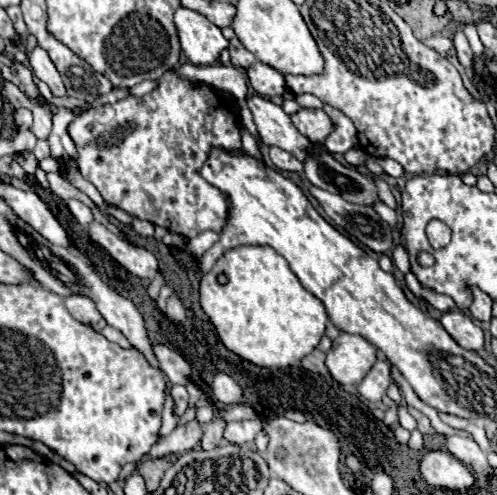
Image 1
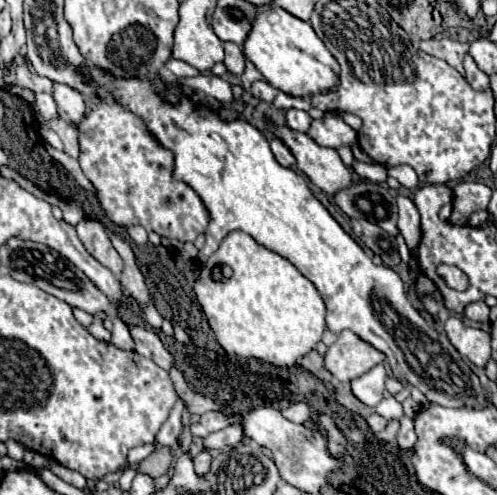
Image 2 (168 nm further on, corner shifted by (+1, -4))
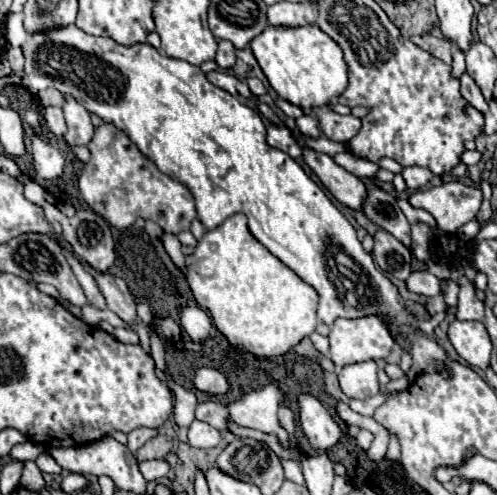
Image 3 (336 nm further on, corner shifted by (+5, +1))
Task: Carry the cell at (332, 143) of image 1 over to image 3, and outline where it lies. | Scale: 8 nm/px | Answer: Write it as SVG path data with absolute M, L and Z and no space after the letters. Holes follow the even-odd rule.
M351 152L335 154L333 160L335 160L339 166L343 166L345 170L349 170L351 174L359 176L359 178L371 178L371 176L379 170L379 166L377 166L375 162L369 162L369 160L365 160L365 158L359 158L359 156L351 154Z

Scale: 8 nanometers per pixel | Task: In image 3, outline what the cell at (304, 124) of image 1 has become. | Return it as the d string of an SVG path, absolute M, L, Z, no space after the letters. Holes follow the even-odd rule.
M317 108L315 114L317 114L319 130L323 132L323 136L329 140L335 140L335 142L347 144L361 128L361 120L351 116L351 114L341 116L341 114L331 112L327 108Z

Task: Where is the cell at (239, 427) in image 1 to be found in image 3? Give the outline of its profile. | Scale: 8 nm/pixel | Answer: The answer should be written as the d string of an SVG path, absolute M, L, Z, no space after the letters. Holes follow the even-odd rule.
M195 420L189 426L189 444L195 448L213 448L221 442L221 432L217 428L211 428L209 424L203 424Z

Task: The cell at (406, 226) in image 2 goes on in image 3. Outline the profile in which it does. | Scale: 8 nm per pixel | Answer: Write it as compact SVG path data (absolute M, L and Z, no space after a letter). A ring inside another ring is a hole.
M459 180L443 182L441 186L419 190L407 196L413 208L423 208L437 220L437 228L455 234L481 208L481 190Z

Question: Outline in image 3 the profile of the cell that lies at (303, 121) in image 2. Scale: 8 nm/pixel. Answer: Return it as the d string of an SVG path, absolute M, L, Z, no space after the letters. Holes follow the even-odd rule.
M311 114L311 116L301 116L295 120L297 122L297 128L305 134L305 136L319 136L319 128L317 128L317 118Z

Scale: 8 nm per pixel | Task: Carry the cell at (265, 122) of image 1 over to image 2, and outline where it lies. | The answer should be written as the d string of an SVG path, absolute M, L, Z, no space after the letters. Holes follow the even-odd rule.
M273 125L273 133L291 149L297 159L297 167L327 195L335 195L339 189L353 185L353 173L343 165L335 149L321 147L305 133L293 131L285 125Z

